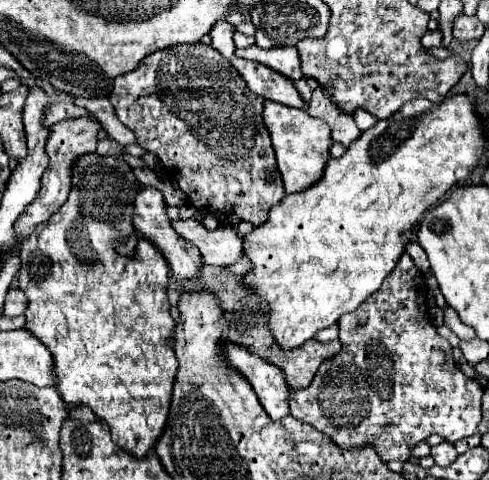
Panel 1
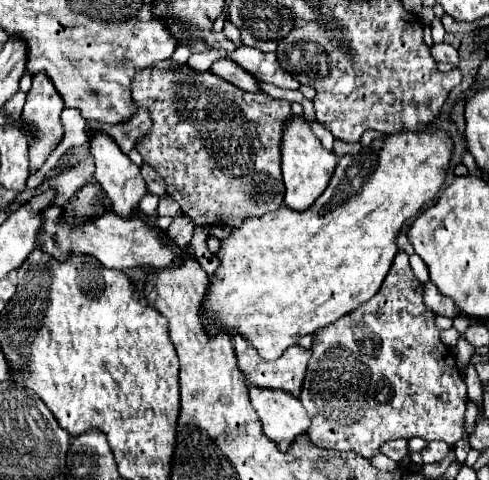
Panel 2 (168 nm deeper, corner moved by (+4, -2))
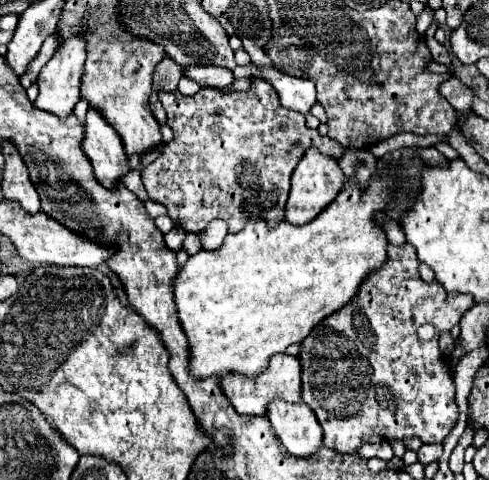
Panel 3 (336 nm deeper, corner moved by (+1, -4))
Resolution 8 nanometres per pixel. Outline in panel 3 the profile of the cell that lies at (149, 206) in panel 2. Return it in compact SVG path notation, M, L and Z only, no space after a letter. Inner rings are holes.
M132 170L132 174L128 174L128 178L124 178L124 186L128 190L132 190L142 202L148 200L148 194L146 194L146 188L142 186L142 180L140 180L140 174L136 170Z

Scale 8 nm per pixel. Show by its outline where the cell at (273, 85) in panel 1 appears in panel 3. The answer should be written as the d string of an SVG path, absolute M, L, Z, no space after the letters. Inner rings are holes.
M192 66L184 68L184 74L196 80L202 88L212 86L212 88L226 88L234 84L234 74L228 68L216 68L216 66Z

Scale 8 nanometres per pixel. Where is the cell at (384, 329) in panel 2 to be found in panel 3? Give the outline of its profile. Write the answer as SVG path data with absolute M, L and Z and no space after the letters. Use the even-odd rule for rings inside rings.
M410 244L388 246L388 266L376 270L376 274L364 282L364 290L360 290L344 310L320 322L302 342L302 400L314 410L324 430L324 446L342 454L352 454L364 444L382 440L396 442L420 438L426 444L444 442L454 430L460 410L448 360L438 348L438 336L444 330L452 330L472 304L468 294L446 292L436 280L424 282L418 276L418 258ZM426 322L434 324L436 336L430 342L420 342L416 330Z

